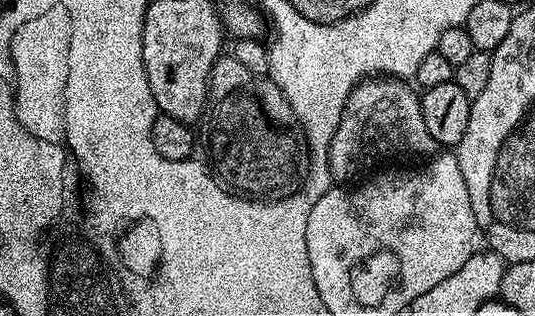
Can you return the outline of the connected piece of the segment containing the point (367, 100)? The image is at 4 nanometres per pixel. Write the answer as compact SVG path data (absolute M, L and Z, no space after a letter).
M386 76L364 79L351 91L346 107L343 109L341 123L335 129L330 148L327 150L327 163L334 181L351 179L359 170L378 159L387 157L391 150L407 149L412 150L415 154L427 154L426 156L436 153L437 147L433 136L429 136L429 128L425 128L420 95L414 94L414 92L416 93L406 81Z

